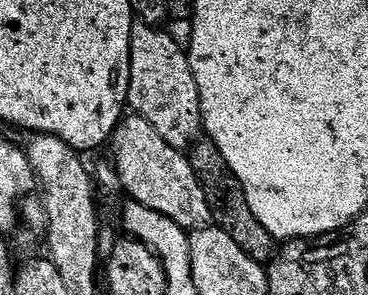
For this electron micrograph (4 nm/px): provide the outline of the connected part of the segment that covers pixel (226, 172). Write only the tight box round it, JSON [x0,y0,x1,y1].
[188,141,275,265]

